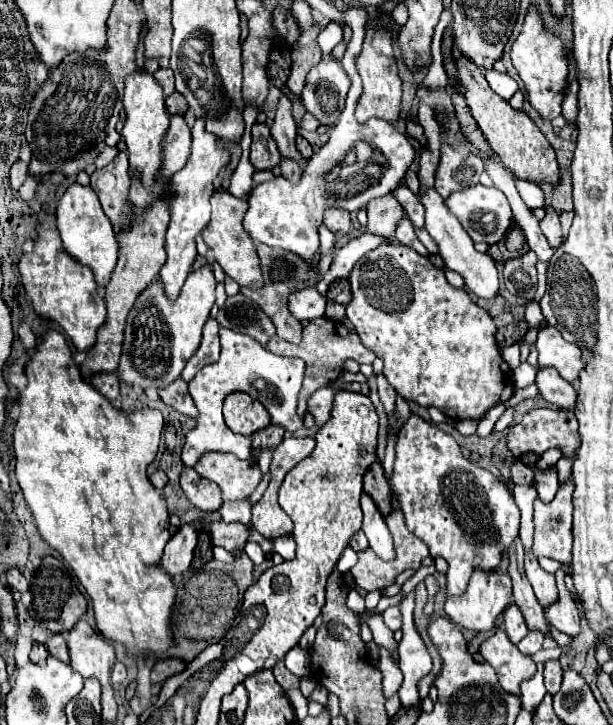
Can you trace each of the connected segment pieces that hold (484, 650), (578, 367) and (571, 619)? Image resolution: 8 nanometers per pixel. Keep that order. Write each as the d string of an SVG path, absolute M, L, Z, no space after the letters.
M501 628L493 638L487 638L479 646L479 652L495 668L503 690L521 696L519 684L535 674L535 662L529 656L521 654L517 646L509 642L505 630Z
M543 326L539 330L535 348L539 352L537 368L555 368L567 382L577 380L579 372L585 368L581 348L575 342L563 340L559 330L553 326Z
M563 572L559 574L559 600L555 604L551 604L545 610L545 614L547 614L547 622L551 626L555 626L557 630L565 632L567 636L575 638L579 634L579 630L581 630L581 616L579 616L575 600L571 598L571 594L565 588Z

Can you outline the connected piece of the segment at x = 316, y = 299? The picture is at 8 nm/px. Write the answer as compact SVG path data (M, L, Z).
M315 288L297 290L289 296L289 310L297 320L315 320L325 314L327 298L321 296Z

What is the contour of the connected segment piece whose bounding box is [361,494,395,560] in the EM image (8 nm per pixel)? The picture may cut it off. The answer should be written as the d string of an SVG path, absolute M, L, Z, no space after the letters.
M369 494L361 496L361 508L363 508L361 530L369 538L371 550L383 560L393 560L395 558L395 544L393 544L391 532L387 530L385 518L379 514L379 510L377 510L375 502L369 498Z

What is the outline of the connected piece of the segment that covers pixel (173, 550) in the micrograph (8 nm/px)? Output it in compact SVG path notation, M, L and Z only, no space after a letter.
M183 524L167 542L161 568L171 576L183 574L193 562L195 546L197 546L197 530L191 524Z

